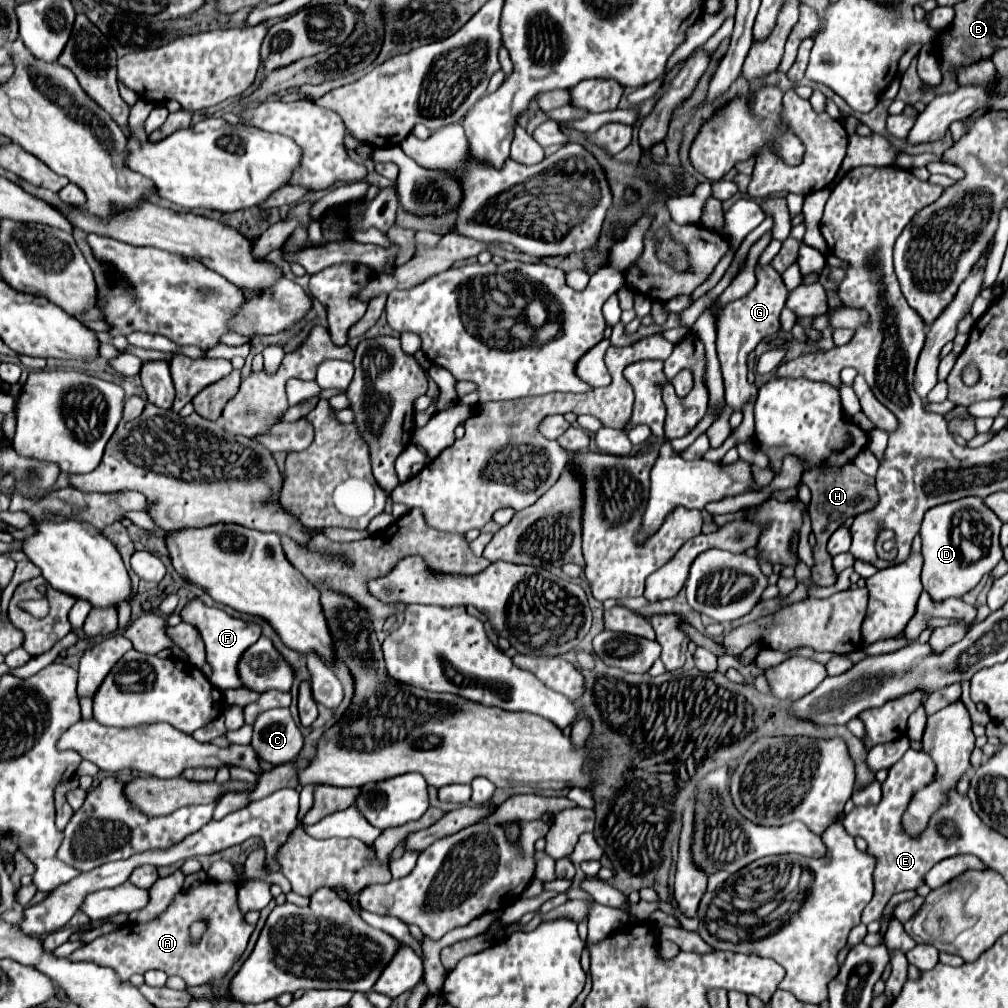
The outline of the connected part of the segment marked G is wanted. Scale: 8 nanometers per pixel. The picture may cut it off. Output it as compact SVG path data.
M756 264L756 286L742 298L718 306L716 312L716 352L720 360L720 372L724 378L724 398L726 404L730 404L734 410L742 410L742 404L748 400L754 400L758 390L754 384L748 384L746 374L746 358L748 354L768 338L770 334L780 332L780 312L786 306L788 300L788 288L784 286L780 274L770 266L758 266Z

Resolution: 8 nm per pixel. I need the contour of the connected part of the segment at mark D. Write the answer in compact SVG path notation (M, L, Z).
M962 498L944 506L934 506L924 516L922 536L922 586L930 594L932 602L946 598L960 598L970 592L984 574L994 570L1002 558L998 542L1002 522L982 504L982 498Z

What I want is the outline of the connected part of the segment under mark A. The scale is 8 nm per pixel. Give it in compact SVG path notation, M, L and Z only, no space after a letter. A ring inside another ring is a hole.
M206 880L192 890L178 892L170 906L150 922L128 922L118 930L98 936L94 942L78 948L68 958L92 960L102 966L112 966L122 980L130 980L132 974L144 974L148 970L164 970L168 976L182 976L190 988L214 986L220 982L234 962L244 954L254 926L244 920L238 906L238 884ZM196 920L206 922L206 932L200 942L192 942L190 926Z

